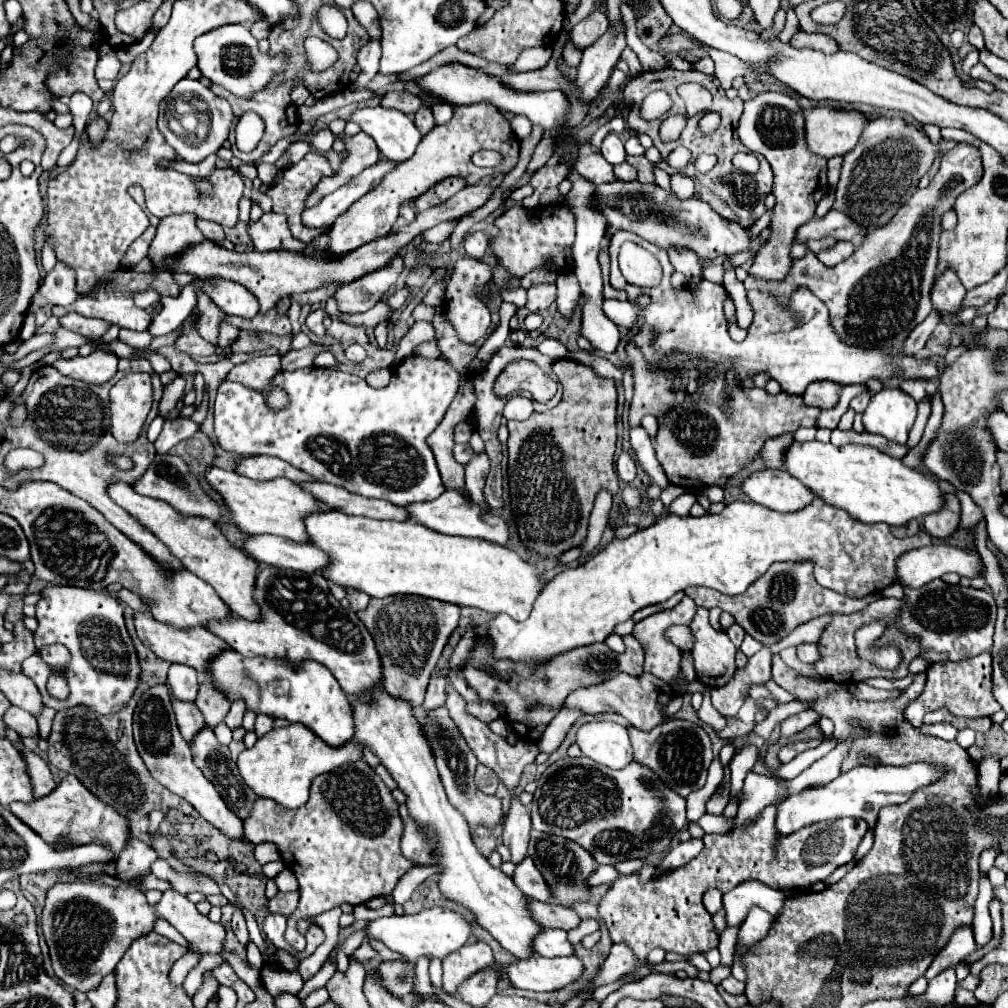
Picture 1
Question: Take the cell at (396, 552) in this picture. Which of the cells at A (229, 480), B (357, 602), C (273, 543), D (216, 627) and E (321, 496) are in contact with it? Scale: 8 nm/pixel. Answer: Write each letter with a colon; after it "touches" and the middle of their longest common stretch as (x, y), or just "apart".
A: touches (304, 526)
B: touches (360, 591)
C: touches (322, 551)
D: touches (324, 577)
E: touches (363, 515)

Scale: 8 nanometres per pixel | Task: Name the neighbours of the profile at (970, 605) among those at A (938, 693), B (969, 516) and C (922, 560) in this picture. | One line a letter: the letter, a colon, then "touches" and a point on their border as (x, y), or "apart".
A: touches (961, 659)
B: apart
C: touches (923, 585)

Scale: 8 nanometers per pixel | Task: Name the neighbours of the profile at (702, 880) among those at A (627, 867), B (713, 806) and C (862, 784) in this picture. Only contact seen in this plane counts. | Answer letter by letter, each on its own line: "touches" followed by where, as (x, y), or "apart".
A: touches (628, 873)
B: apart
C: touches (846, 816)

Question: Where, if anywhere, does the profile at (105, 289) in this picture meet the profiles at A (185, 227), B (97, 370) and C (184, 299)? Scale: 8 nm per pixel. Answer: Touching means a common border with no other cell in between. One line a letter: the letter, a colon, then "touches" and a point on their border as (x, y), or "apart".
A: touches (155, 263)
B: apart
C: touches (173, 296)

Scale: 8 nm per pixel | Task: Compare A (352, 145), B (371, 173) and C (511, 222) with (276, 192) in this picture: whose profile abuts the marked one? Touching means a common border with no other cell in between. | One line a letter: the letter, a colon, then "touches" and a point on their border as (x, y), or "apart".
A: touches (313, 187)
B: touches (306, 226)
C: apart

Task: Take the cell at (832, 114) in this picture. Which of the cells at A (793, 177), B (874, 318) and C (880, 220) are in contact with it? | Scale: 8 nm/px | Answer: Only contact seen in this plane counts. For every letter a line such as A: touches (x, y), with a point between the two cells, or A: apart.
A: touches (806, 142)
B: apart
C: touches (857, 141)

